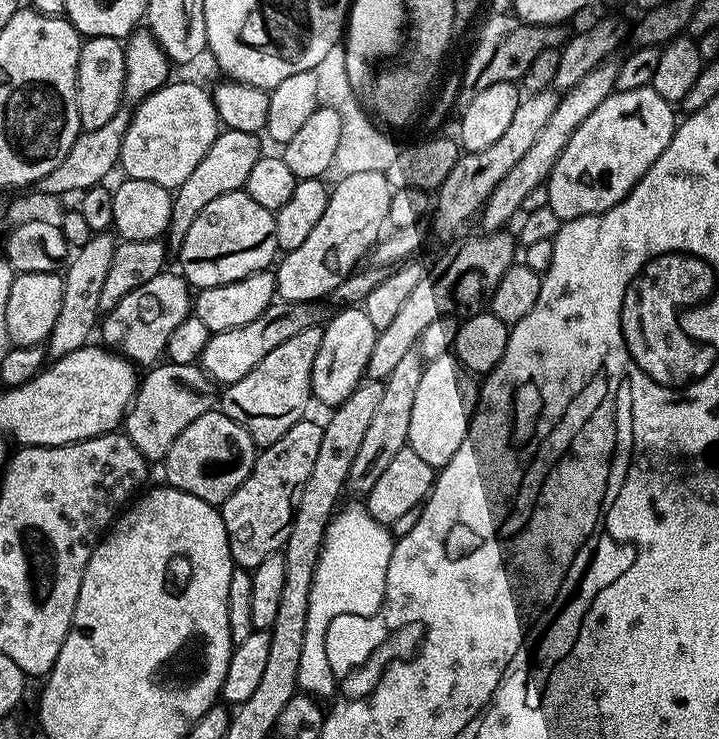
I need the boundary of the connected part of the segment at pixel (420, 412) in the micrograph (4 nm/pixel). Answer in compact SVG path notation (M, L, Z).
M449 354L425 363L422 382L418 382L414 406L410 409L410 434L407 447L412 448L414 454L419 454L433 470L445 468L450 458L454 458L454 453L461 448L462 442L468 438L468 427L472 421L472 414L476 411L478 399L478 384L477 381L472 380L475 380L473 373L469 372L455 355Z

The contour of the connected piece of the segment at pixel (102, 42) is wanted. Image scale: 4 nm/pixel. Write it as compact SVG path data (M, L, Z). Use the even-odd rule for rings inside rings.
M90 36L80 45L78 74L74 78L74 91L78 102L78 122L81 132L99 130L118 114L125 103L126 58L124 44L114 36Z

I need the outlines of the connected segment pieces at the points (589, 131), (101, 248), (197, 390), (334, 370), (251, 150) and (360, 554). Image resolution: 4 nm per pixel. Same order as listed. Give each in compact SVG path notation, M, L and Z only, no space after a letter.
M650 86L647 88L635 88L625 92L613 92L574 130L568 145L562 150L556 165L548 175L546 185L548 187L548 205L558 214L561 222L577 220L583 216L595 216L615 207L632 193L633 186L638 183L654 166L654 162L670 146L672 135L676 133L678 116L672 113L673 105L663 100Z
M100 230L86 242L86 246L75 249L74 255L63 269L62 306L58 309L58 319L54 321L54 330L50 330L46 341L46 352L52 360L60 360L66 354L85 347L98 328L102 313L102 285L106 282L106 273L110 271L110 262L114 258L118 240L111 231Z
M160 362L145 372L148 373L145 376L143 373L132 403L124 414L122 428L145 460L160 462L170 450L174 438L178 438L194 418L202 418L202 414L213 411L218 392L215 392L214 381L196 364Z
M344 306L337 312L340 313L337 316L335 313L323 325L322 346L318 346L318 354L314 358L312 367L313 397L328 404L327 406L340 404L365 379L370 350L374 350L377 333L370 318L366 318L363 307Z
M224 128L218 133L210 150L206 150L202 162L198 162L190 178L186 178L186 182L182 182L182 186L175 189L172 197L172 221L169 222L166 233L166 244L169 249L178 250L182 246L186 230L190 230L190 222L194 222L194 218L202 214L202 210L206 210L210 202L214 202L214 198L222 198L222 194L243 189L246 178L250 178L250 169L262 154L260 139L255 132L229 128Z
M345 503L328 523L318 566L314 570L314 582L310 586L306 638L302 642L302 658L296 683L313 698L331 697L337 691L326 650L326 626L330 626L330 622L342 614L372 616L384 600L394 537L385 525L378 523L368 513L363 503L352 503L356 504Z

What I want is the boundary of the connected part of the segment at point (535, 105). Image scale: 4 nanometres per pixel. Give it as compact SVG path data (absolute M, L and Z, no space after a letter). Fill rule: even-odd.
M547 88L541 92L529 92L518 102L518 110L514 110L514 118L510 126L502 133L502 138L494 142L494 146L486 146L486 150L477 152L464 152L460 161L450 170L446 182L434 196L434 211L430 216L430 228L438 239L448 242L457 235L456 232L472 215L479 213L483 209L484 202L488 195L506 178L516 163L527 154L530 146L534 146L534 138L542 134L542 126L550 122L554 110L558 110L558 102L561 93ZM456 232L456 233L455 233Z

